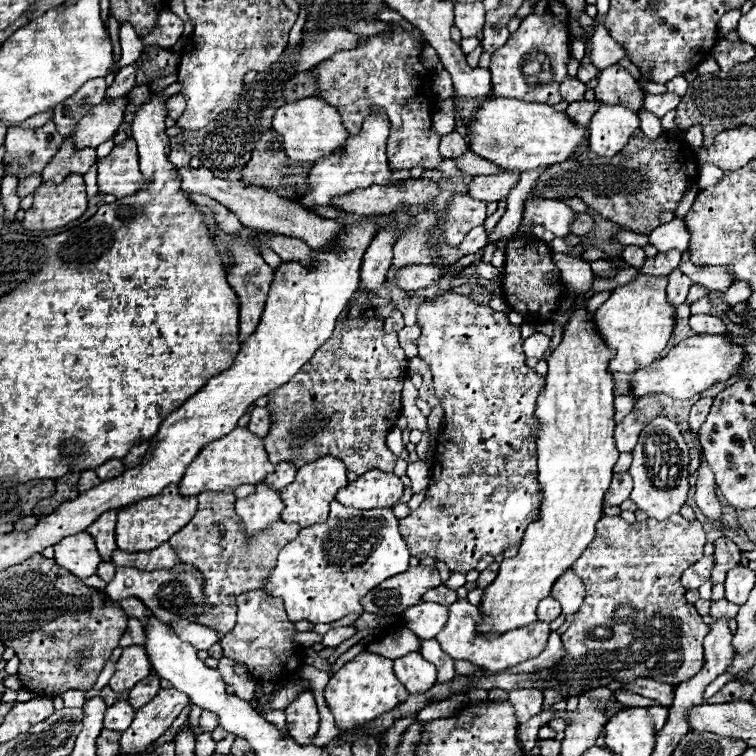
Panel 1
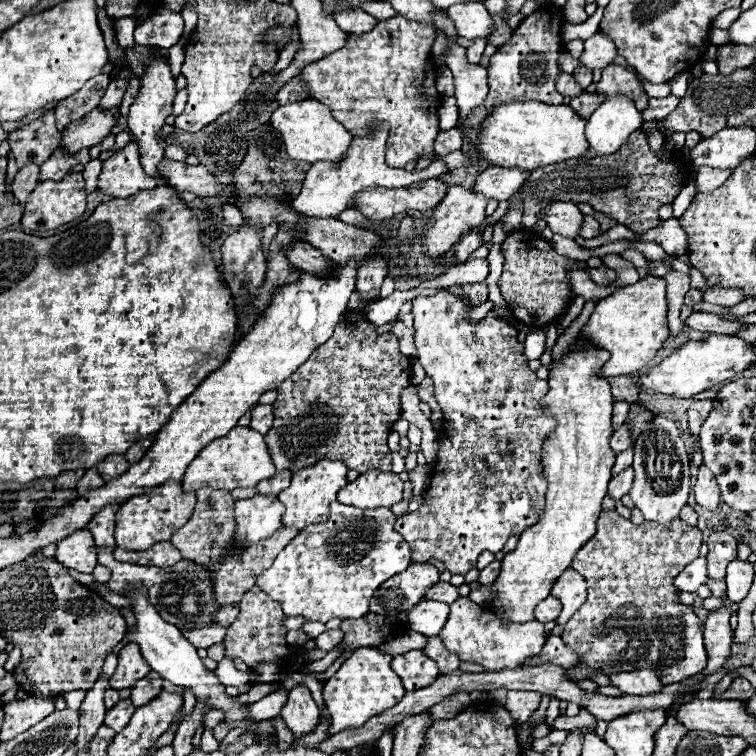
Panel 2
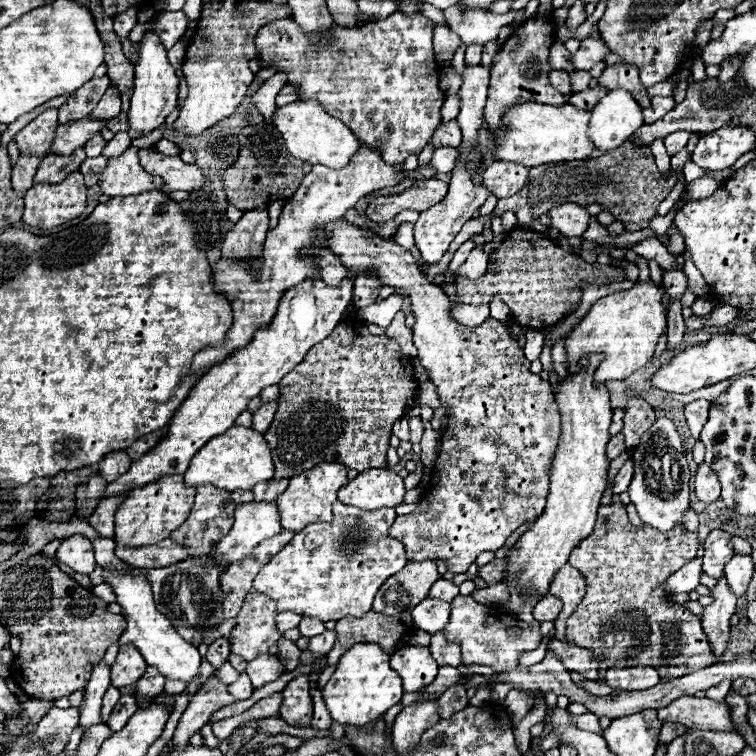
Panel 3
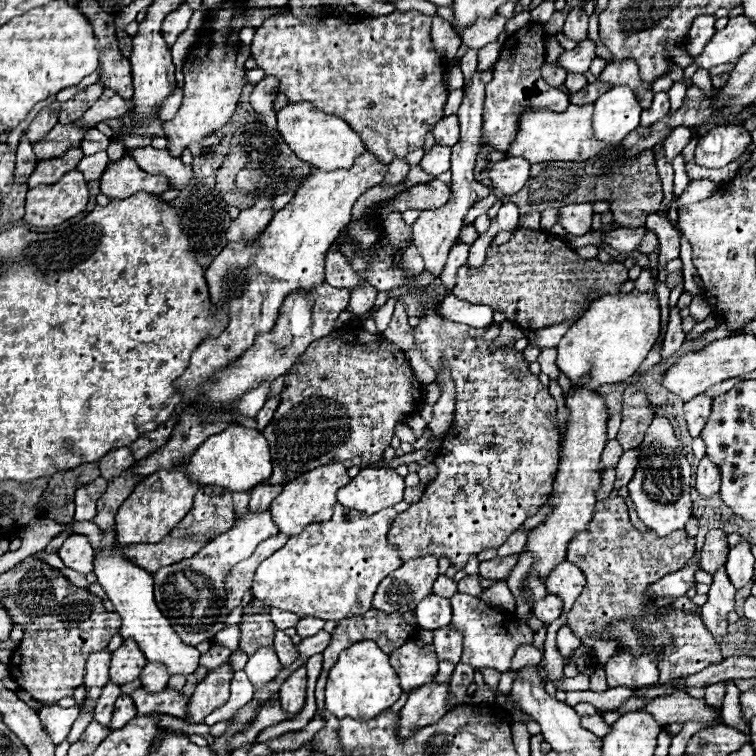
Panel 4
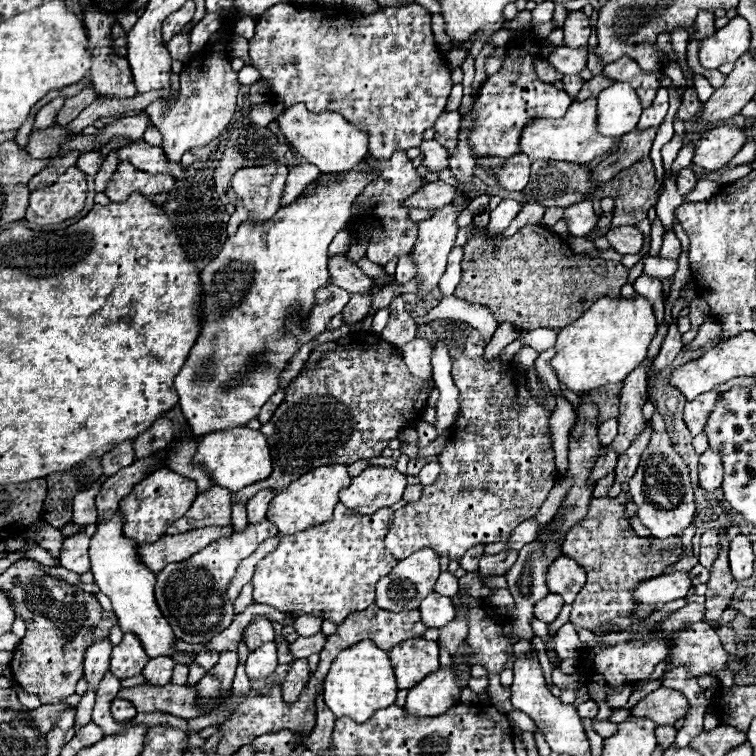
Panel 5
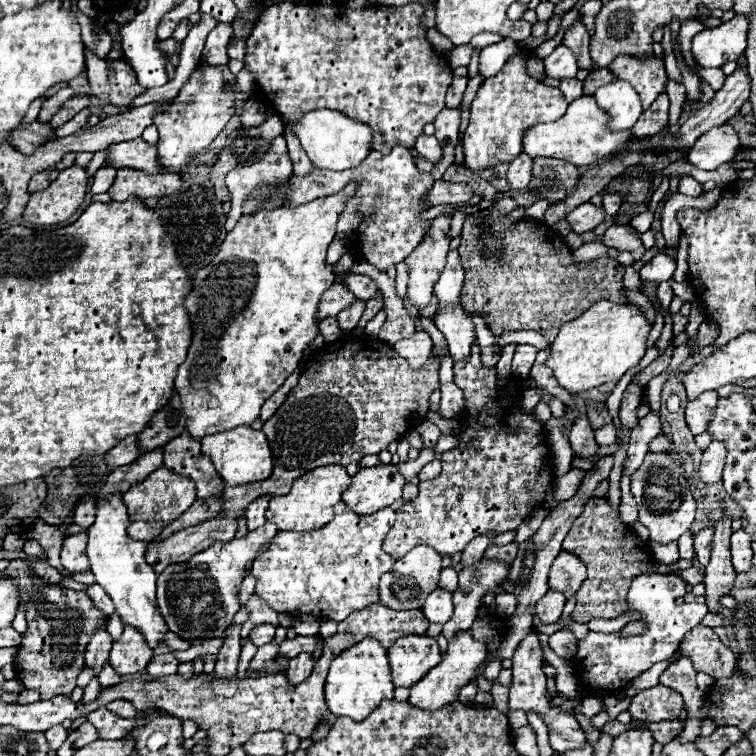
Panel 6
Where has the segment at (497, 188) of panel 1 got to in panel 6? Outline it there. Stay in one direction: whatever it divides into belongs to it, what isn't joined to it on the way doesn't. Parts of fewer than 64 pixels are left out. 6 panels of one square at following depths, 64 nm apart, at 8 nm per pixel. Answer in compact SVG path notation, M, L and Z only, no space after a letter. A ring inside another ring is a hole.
M520 154L510 162L510 168L506 172L506 182L510 190L522 190L528 186L532 176L532 158L528 154Z

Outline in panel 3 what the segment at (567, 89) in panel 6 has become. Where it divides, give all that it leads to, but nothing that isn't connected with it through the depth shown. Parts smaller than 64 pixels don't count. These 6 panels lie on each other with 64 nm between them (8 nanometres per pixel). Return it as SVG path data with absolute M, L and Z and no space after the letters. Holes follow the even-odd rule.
M576 70L576 72L572 72L570 74L570 82L572 82L572 88L574 88L574 92L578 92L578 90L586 90L588 88L588 84L590 84L590 72L584 72L584 70Z

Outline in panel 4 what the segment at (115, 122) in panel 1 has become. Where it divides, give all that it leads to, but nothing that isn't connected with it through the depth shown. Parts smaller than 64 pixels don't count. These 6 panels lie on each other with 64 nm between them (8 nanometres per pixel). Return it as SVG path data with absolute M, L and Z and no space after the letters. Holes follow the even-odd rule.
M76 122L72 124L56 124L46 140L34 144L34 154L38 160L42 158L54 158L58 154L66 154L66 150L76 148L82 144L84 136L86 136L88 126L78 126Z

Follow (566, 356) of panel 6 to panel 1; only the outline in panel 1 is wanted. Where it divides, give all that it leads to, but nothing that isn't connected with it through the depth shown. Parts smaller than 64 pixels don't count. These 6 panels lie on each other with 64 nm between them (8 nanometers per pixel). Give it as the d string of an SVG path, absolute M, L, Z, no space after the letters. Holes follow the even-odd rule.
M636 274L630 284L616 288L612 296L594 312L598 332L602 334L606 344L618 352L616 358L608 364L608 372L632 374L660 358L676 322L676 310L666 298L666 286L666 276Z

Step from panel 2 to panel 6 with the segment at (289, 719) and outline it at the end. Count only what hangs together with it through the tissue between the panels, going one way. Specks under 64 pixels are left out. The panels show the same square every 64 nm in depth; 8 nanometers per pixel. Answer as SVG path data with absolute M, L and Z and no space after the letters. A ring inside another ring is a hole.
M300 654L298 658L292 658L292 660L290 660L290 666L288 666L288 670L286 670L288 684L290 684L290 686L302 684L302 682L310 676L312 668L314 668L314 660L312 660L310 654Z

